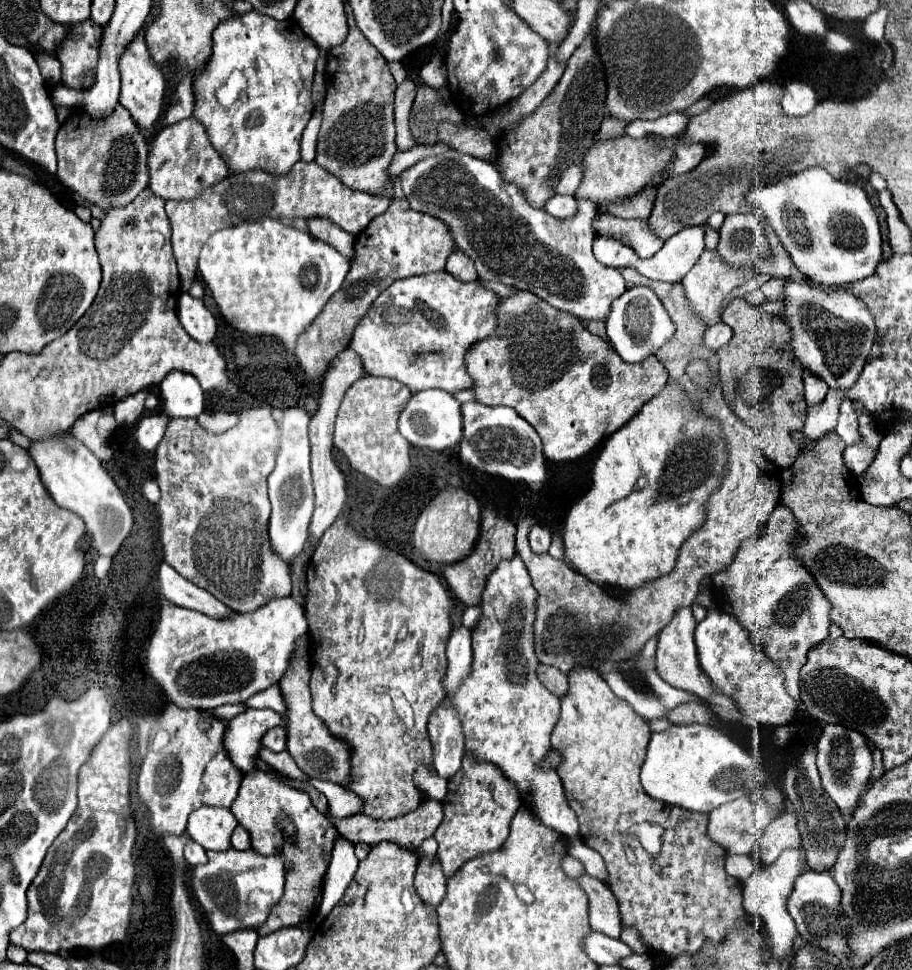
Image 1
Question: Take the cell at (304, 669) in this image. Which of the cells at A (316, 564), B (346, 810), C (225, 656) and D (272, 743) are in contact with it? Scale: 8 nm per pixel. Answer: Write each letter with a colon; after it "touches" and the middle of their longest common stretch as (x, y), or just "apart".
A: touches (320, 718)
B: touches (329, 780)
C: touches (291, 657)
D: touches (286, 734)

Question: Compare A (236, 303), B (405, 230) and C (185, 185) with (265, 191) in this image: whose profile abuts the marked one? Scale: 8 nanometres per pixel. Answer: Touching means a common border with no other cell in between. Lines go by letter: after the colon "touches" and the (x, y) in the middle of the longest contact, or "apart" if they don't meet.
A: touches (227, 227)
B: touches (375, 217)
C: touches (199, 193)

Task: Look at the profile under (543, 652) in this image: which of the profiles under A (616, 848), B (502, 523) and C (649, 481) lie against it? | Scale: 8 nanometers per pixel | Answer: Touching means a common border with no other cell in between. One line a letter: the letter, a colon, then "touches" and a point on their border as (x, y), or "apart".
A: touches (586, 665)
B: touches (515, 536)
C: touches (706, 508)

